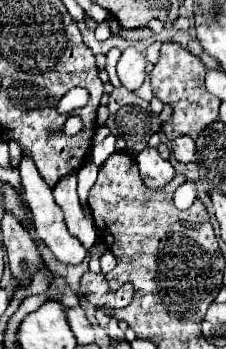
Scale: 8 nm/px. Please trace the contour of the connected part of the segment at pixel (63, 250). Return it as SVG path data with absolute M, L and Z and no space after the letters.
M23 157L21 165L19 165L19 175L21 175L21 183L23 183L23 195L27 197L27 205L33 213L33 221L35 221L35 231L39 235L39 239L45 241L45 245L55 253L55 257L65 263L65 265L79 265L85 255L87 249L81 247L81 243L69 235L65 221L63 221L63 211L59 209L59 205L55 205L53 193L47 187L47 183L43 183L43 179L39 179L39 171L35 171L35 163L31 163L31 159Z

